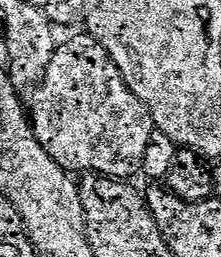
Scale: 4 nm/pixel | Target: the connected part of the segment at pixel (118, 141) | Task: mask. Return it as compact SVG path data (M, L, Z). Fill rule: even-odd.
M82 34L83 36L75 36L72 38L72 40L67 40L58 45L56 47L55 53L53 54L53 58L49 62L49 66L45 70L45 74L43 75L43 79L39 81L37 87L30 93L31 96L31 104L29 100L29 119L31 121L31 124L37 124L37 130L35 132L35 137L36 138L41 138L41 143L43 143L43 138L45 136L51 136L53 132L51 130L67 130L67 126L71 126L73 128L73 122L75 122L75 174L94 174L96 176L112 176L114 180L127 180L128 178L131 178L131 175L134 174L135 171L138 170L139 167L142 166L143 164L143 159L146 158L147 156L147 147L150 146L151 144L151 132L153 133L153 125L151 122L151 115L149 114L149 110L146 108L145 105L141 102L139 98L135 94L133 94L133 90L129 90L129 86L124 82L124 80L121 78L121 74L117 70L115 63L109 58L109 54L106 52L106 50L100 46L99 44L95 43L95 39L91 37L89 34Z

